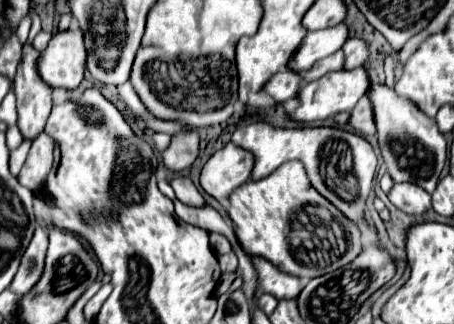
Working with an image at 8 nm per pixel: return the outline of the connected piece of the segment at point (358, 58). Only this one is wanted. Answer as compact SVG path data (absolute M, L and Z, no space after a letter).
M350 37L346 41L346 47L342 47L342 51L346 49L346 69L354 69L354 67L362 67L368 61L370 49L368 43L360 37Z

